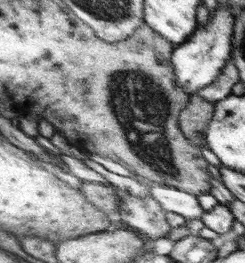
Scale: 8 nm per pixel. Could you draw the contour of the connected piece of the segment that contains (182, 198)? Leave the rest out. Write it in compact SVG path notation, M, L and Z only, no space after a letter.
M139 178L142 184L146 184L151 191L151 196L154 196L164 208L164 211L178 213L186 219L200 219L206 213L202 209L200 202L195 194L168 186L165 184L158 184L158 182L148 182Z

